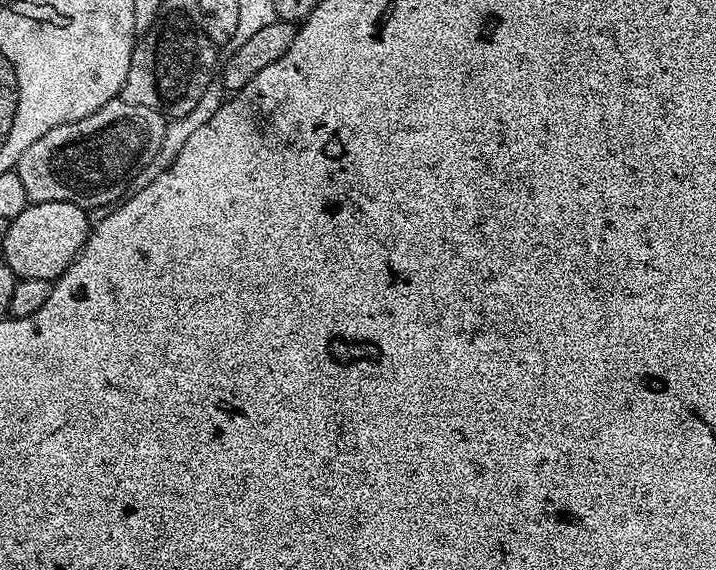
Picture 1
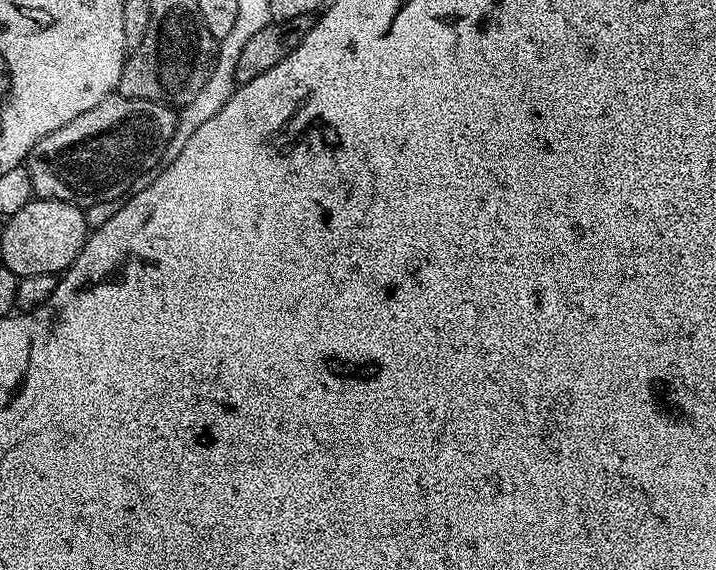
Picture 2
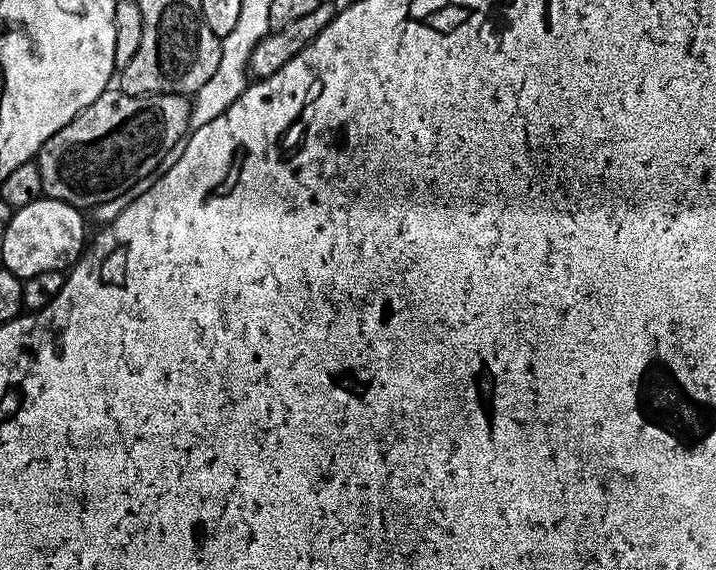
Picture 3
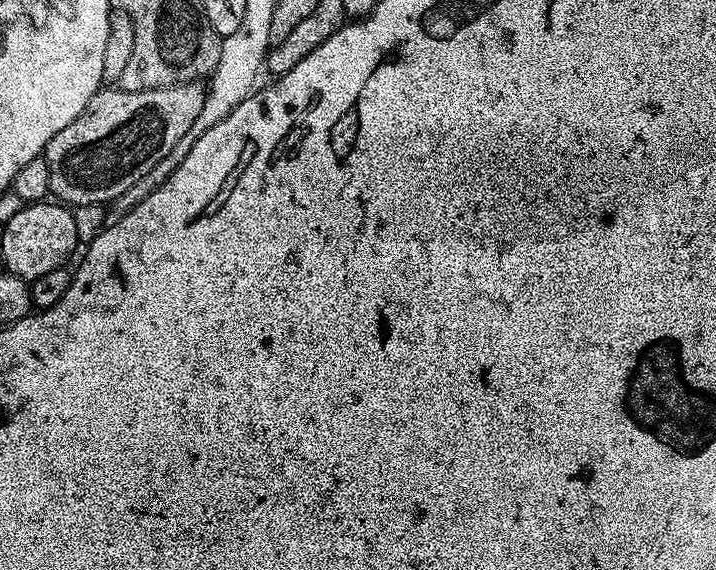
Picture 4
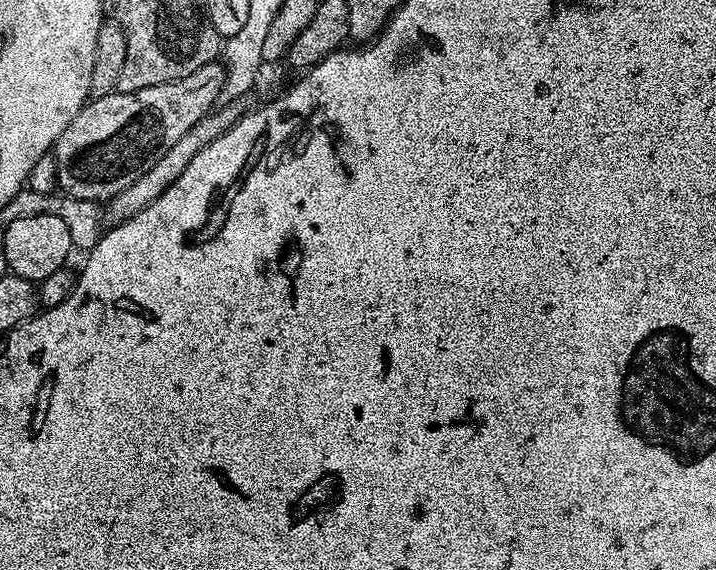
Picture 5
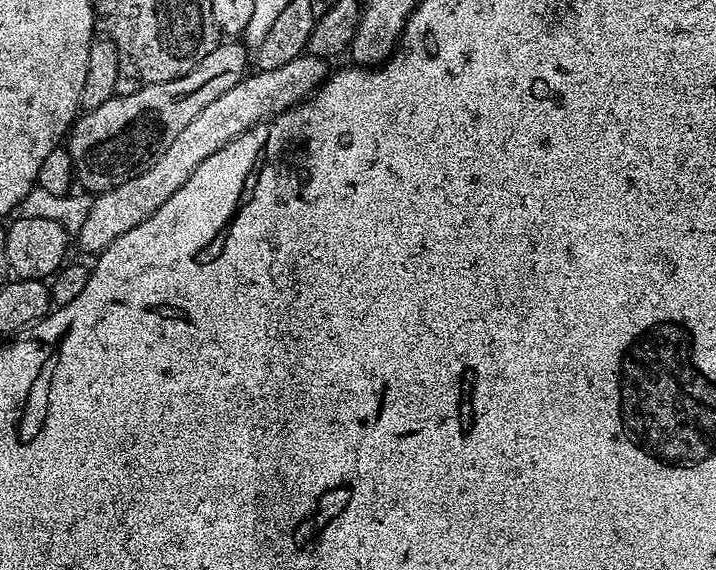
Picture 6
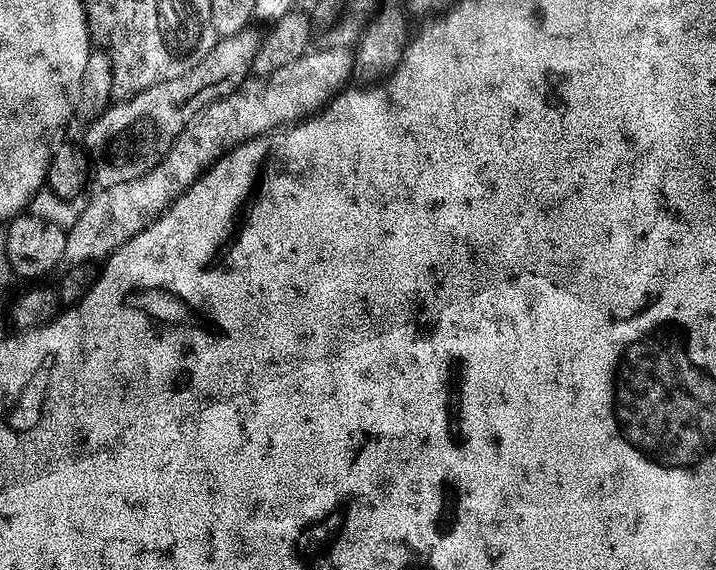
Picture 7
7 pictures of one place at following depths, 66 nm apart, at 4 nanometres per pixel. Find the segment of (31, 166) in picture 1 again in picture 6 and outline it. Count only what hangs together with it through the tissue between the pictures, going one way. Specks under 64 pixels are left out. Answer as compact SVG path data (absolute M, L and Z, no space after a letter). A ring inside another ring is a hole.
M220 42L214 50L210 50L210 54L206 54L206 58L202 58L202 62L198 62L198 66L194 66L194 70L170 82L158 82L140 88L129 96L117 95L113 99L102 102L102 106L91 109L85 115L88 116L85 120L77 119L70 129L66 147L72 159L75 179L85 188L83 191L88 194L99 194L122 182L133 180L138 174L146 171L159 156L166 154L170 142L174 142L174 138L178 138L178 134L186 130L188 123L201 110L206 110L206 106L214 102L214 98L222 98L222 94L226 94L230 86L244 79L247 64L250 64L249 53L239 43Z

